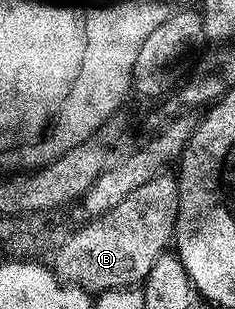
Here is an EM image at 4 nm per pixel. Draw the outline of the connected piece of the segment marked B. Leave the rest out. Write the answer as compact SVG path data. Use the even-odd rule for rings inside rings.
M169 171L157 173L141 187L135 187L135 191L116 207L111 207L111 211L74 228L74 233L58 247L51 260L52 268L62 282L90 291L114 289L120 285L136 286L144 282L151 267L155 267L155 259L170 248L178 211L176 176Z

